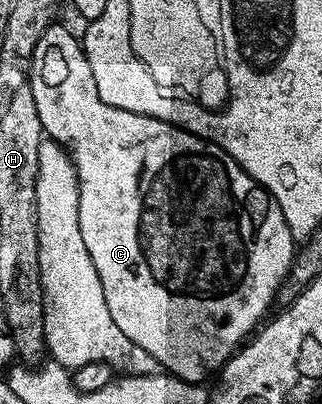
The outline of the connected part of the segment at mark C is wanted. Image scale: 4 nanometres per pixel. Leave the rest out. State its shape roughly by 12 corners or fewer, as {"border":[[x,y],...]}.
{"border":[[79,37],[30,84],[112,322],[205,381],[296,253],[220,146],[108,106]]}

